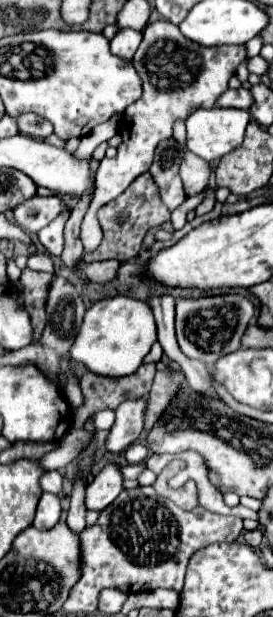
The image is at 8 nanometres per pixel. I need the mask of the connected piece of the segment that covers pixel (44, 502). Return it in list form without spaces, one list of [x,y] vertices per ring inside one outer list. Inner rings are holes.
[[[42,492],[38,508],[36,508],[36,518],[34,518],[34,528],[38,530],[48,530],[60,520],[60,500],[56,494]]]

